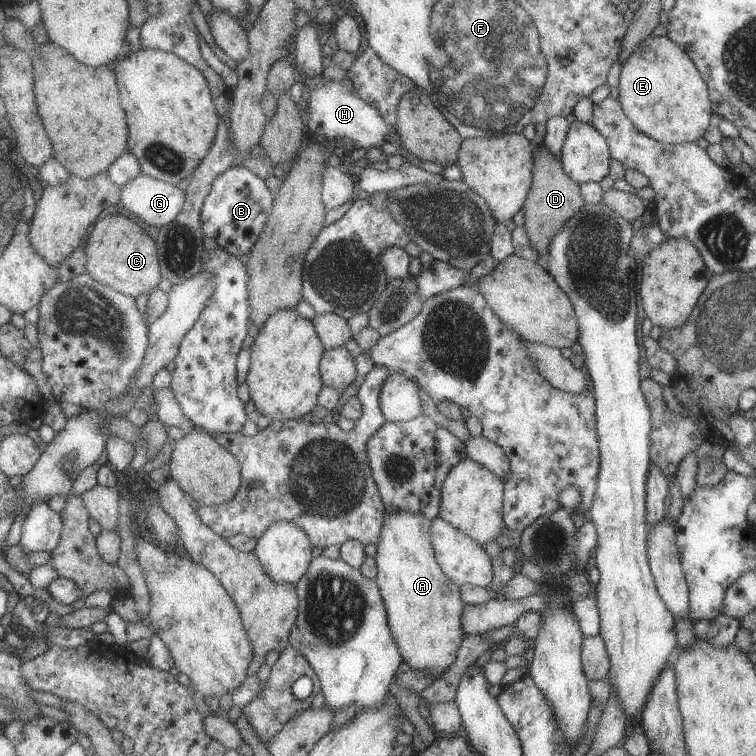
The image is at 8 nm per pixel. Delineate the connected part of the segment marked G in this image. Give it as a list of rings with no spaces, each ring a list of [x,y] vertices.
[[[151,175],[132,178],[121,189],[120,206],[159,229],[180,215],[187,200],[186,191]]]

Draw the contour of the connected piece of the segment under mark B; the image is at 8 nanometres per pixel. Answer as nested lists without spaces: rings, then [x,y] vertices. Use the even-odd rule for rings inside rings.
[[[236,164],[213,181],[211,192],[206,196],[202,208],[204,233],[214,238],[221,249],[227,250],[233,256],[240,258],[248,256],[267,228],[275,203],[275,197],[273,197],[273,192],[267,188],[267,182],[252,170]]]

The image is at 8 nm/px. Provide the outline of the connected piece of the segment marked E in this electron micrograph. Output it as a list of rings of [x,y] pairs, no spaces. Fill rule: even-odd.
[[[669,37],[644,38],[621,64],[618,80],[621,110],[631,124],[660,143],[685,144],[703,136],[711,116],[708,88],[693,61]]]

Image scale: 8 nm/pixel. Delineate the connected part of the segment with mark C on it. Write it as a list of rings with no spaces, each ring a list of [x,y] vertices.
[[[117,210],[102,216],[93,226],[86,242],[88,263],[86,272],[95,280],[116,288],[126,295],[151,294],[161,284],[158,244],[137,222],[122,216]]]

